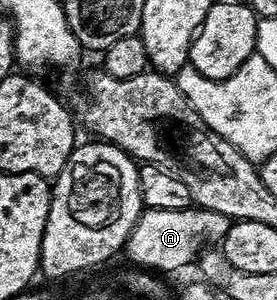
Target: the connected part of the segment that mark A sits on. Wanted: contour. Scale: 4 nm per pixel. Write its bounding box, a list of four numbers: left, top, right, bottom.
[123,208,231,272]

